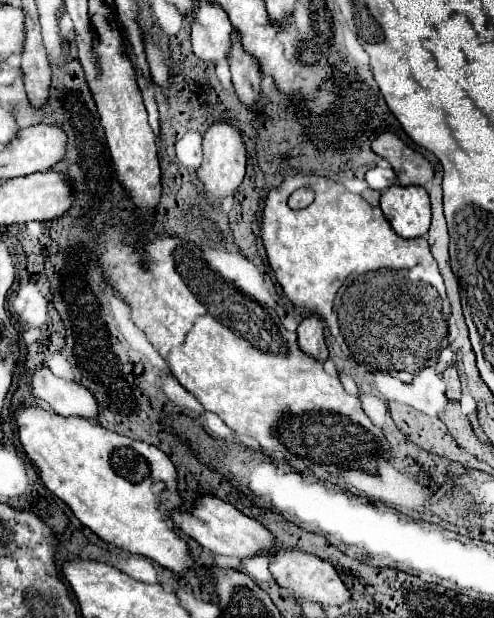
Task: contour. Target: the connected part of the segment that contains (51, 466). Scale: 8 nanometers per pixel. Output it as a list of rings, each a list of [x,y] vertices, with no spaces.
[[[40,368],[32,376],[32,390],[34,390],[36,398],[46,400],[50,404],[50,408],[56,412],[54,414],[54,412],[42,410],[42,408],[20,408],[16,412],[20,442],[22,442],[28,458],[40,470],[40,478],[42,478],[44,486],[50,492],[54,492],[62,502],[66,502],[72,508],[72,512],[76,514],[76,518],[84,526],[88,526],[96,536],[100,536],[104,542],[108,542],[116,548],[122,548],[130,554],[146,556],[174,574],[182,574],[182,572],[190,570],[192,558],[190,558],[188,542],[176,534],[176,530],[170,526],[170,520],[168,520],[170,510],[174,510],[182,504],[182,498],[178,492],[176,468],[170,462],[170,458],[152,444],[132,440],[128,436],[120,436],[116,432],[102,428],[100,424],[92,422],[92,418],[98,416],[98,404],[96,404],[94,396],[84,386],[80,386],[76,382],[66,382],[66,380],[54,376],[48,368]]]

